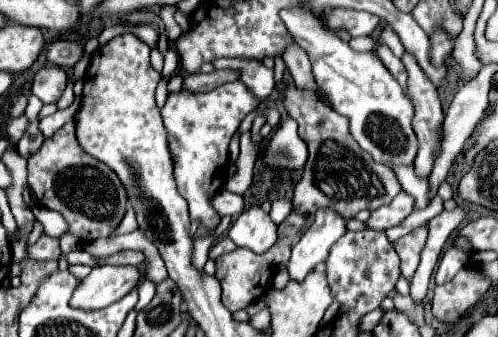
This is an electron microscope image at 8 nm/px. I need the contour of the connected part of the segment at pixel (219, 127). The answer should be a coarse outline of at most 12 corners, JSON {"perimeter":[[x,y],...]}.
{"perimeter":[[236,80],[168,92],[162,108],[178,194],[208,230],[202,272],[220,216],[228,144],[260,100]]}

